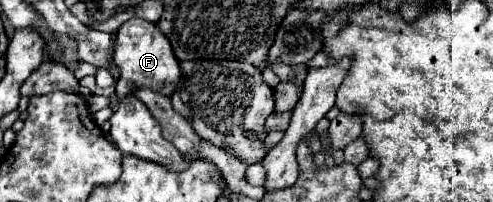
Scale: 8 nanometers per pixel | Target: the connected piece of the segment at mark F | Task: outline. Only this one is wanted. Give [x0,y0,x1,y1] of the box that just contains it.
[113,18,181,98]

